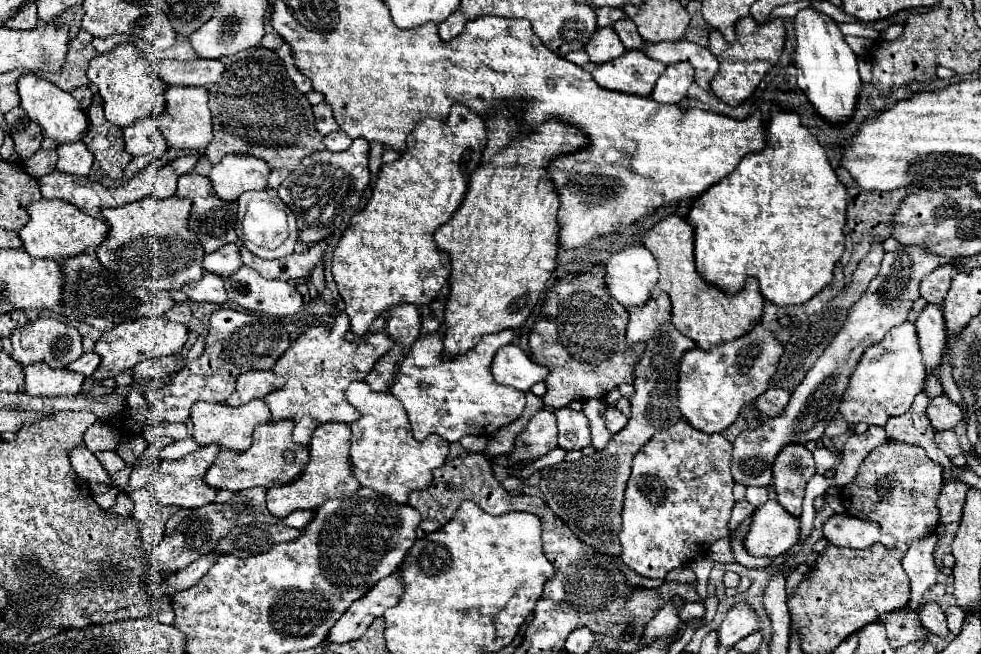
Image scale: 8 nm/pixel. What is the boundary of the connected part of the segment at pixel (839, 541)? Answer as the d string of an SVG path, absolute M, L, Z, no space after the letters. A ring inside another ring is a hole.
M846 513L832 515L822 525L822 535L832 545L854 547L854 549L866 549L876 542L881 542L887 549L891 549L897 543L893 536L882 533L878 523L862 521L858 517L846 515Z

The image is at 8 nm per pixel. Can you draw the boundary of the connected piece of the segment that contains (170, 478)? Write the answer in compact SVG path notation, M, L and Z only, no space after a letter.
M206 445L206 447L198 447L194 453L178 459L178 461L162 461L156 475L152 477L154 497L162 505L178 505L184 509L194 509L194 507L206 505L206 503L214 503L216 489L206 485L204 475L218 453L220 453L220 445Z

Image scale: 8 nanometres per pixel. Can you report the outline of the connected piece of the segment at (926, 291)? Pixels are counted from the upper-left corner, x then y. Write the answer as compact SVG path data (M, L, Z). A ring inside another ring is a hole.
M950 263L940 265L938 269L934 269L934 273L926 275L922 279L920 285L920 295L934 305L942 305L942 301L946 299L946 293L950 289L950 281L952 281L952 271L954 267Z

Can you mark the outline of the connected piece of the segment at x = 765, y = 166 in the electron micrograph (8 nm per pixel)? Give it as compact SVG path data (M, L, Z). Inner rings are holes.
M774 105L766 127L766 147L746 155L730 175L706 189L688 213L688 221L696 229L696 269L726 293L738 293L746 277L756 277L764 299L782 307L806 303L832 281L832 269L844 253L846 203L844 185L828 163L826 151L802 125L800 115Z

